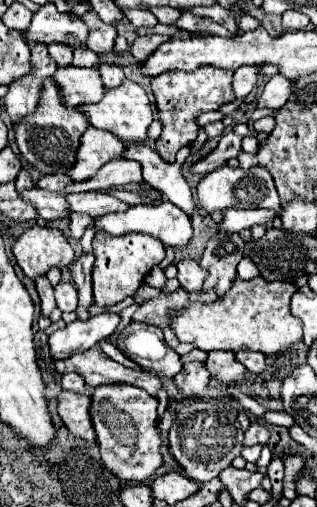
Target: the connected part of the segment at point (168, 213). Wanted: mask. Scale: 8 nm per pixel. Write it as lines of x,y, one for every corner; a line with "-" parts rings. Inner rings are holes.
162,200
158,204
140,204
140,206
132,206
126,212
120,214
106,214
106,216
98,216
94,220
94,230
104,230
110,236
124,236
130,232
138,232
138,234
150,234
158,240
162,240
164,246
186,246
192,238
192,220
190,216
180,210
176,204

